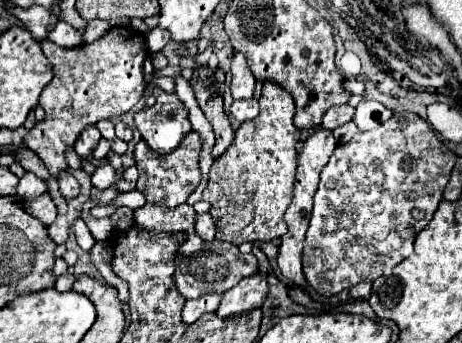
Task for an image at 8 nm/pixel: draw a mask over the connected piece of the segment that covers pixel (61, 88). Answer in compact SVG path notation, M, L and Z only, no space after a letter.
M129 26L111 28L105 36L91 44L81 44L75 48L61 48L51 40L43 40L41 48L53 66L53 80L41 92L39 106L45 110L45 120L37 122L33 130L27 132L23 144L33 150L53 178L69 170L65 152L75 146L79 134L97 124L99 120L113 118L117 114L129 112L145 92L143 62L147 58L145 36L133 32Z

